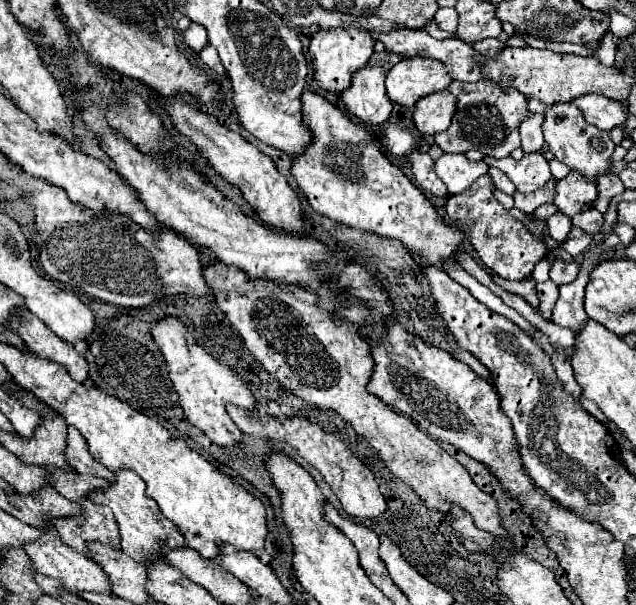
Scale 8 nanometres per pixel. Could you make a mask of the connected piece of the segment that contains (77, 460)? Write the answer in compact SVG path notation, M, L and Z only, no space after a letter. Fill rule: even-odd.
M67 427L67 447L65 447L65 453L67 453L67 461L69 465L77 471L77 473L89 473L89 475L95 475L95 477L103 477L107 481L111 481L115 475L105 467L101 465L99 461L95 461L89 451L87 451L87 443L83 441L81 433L73 427Z

